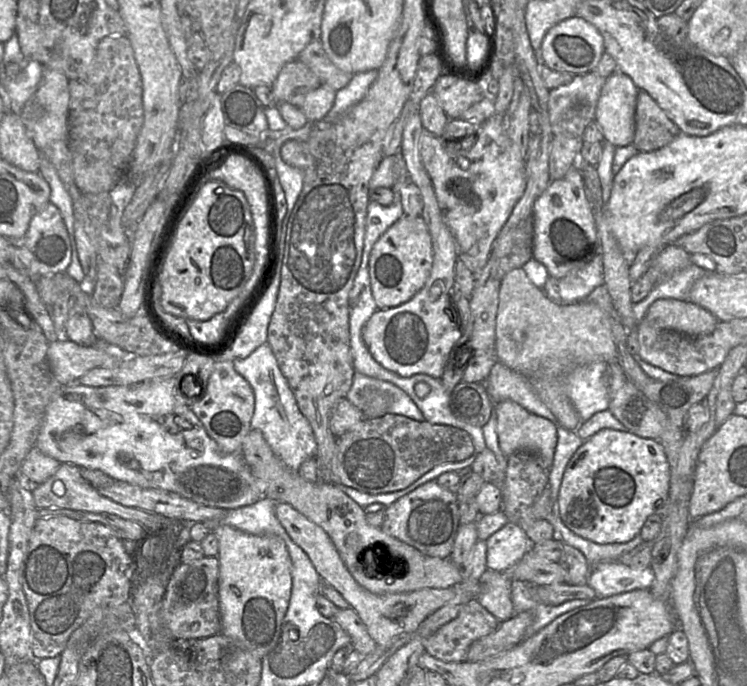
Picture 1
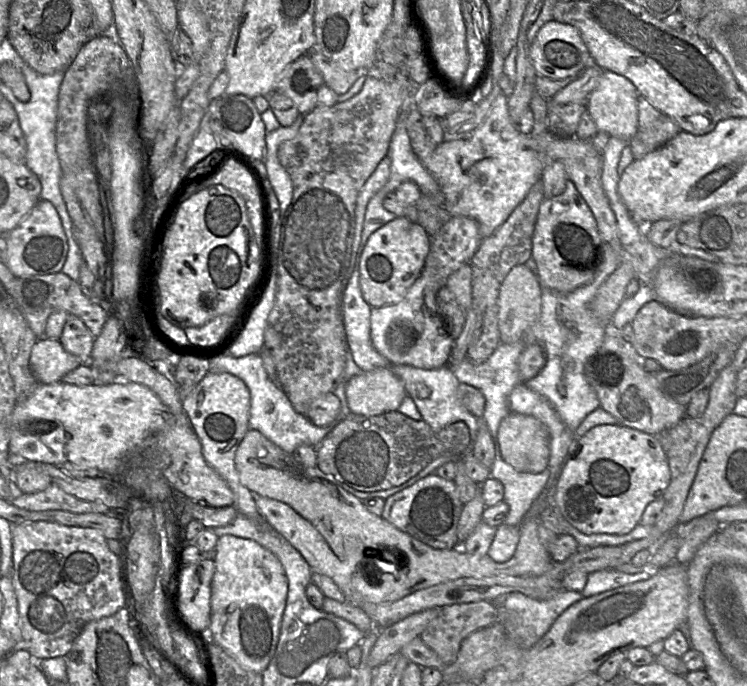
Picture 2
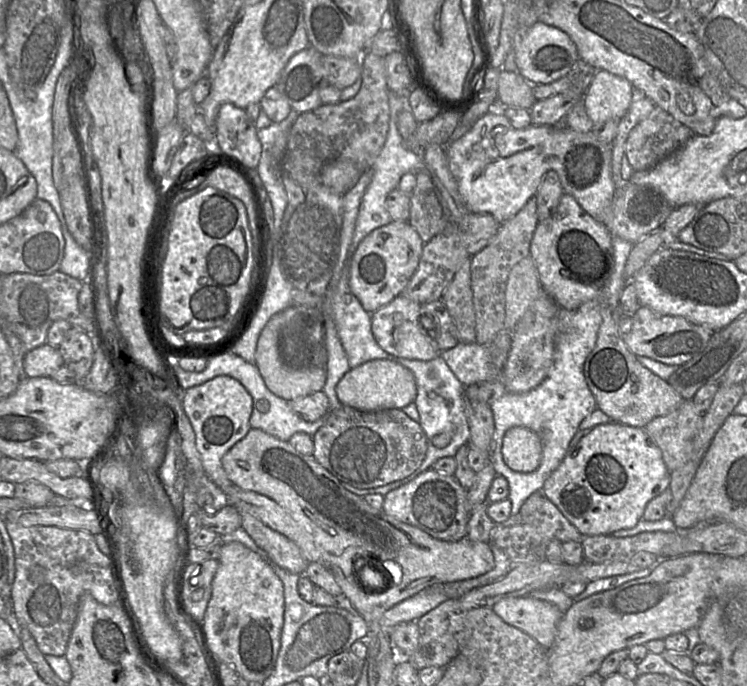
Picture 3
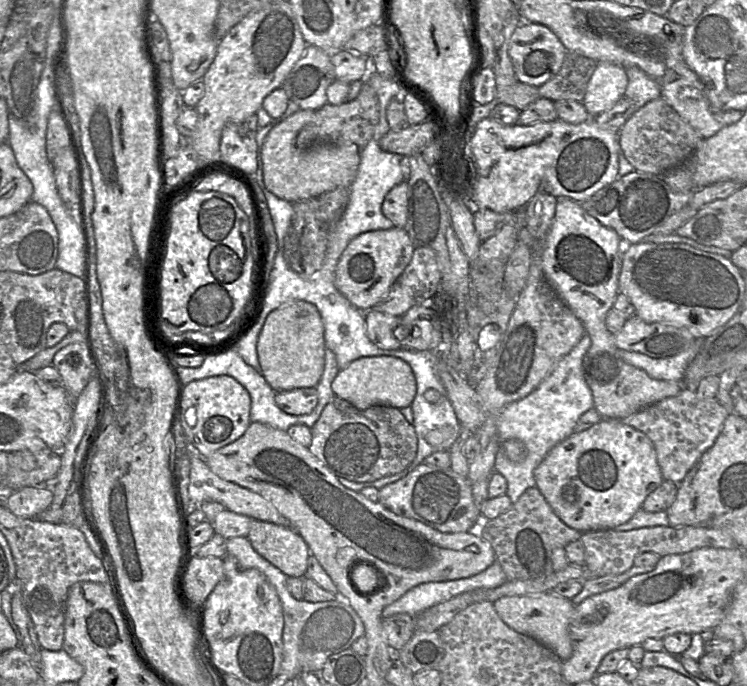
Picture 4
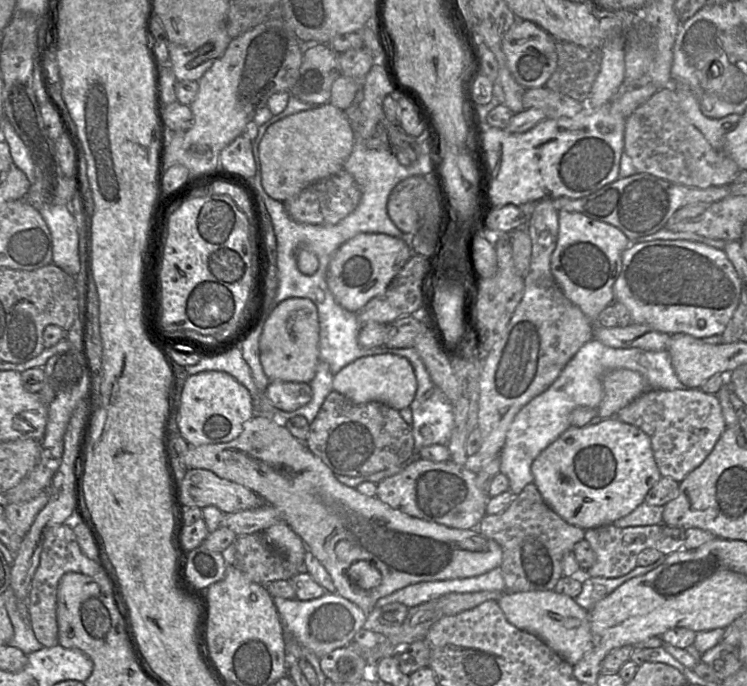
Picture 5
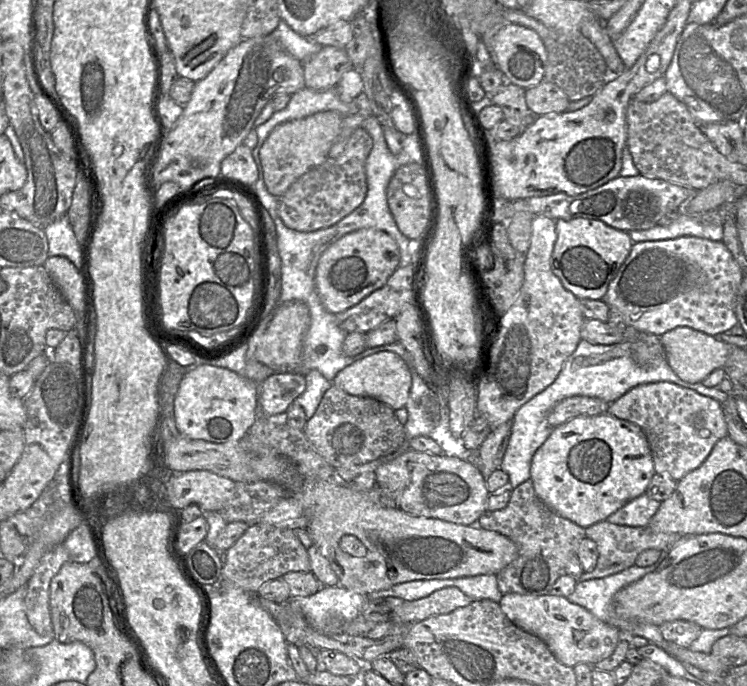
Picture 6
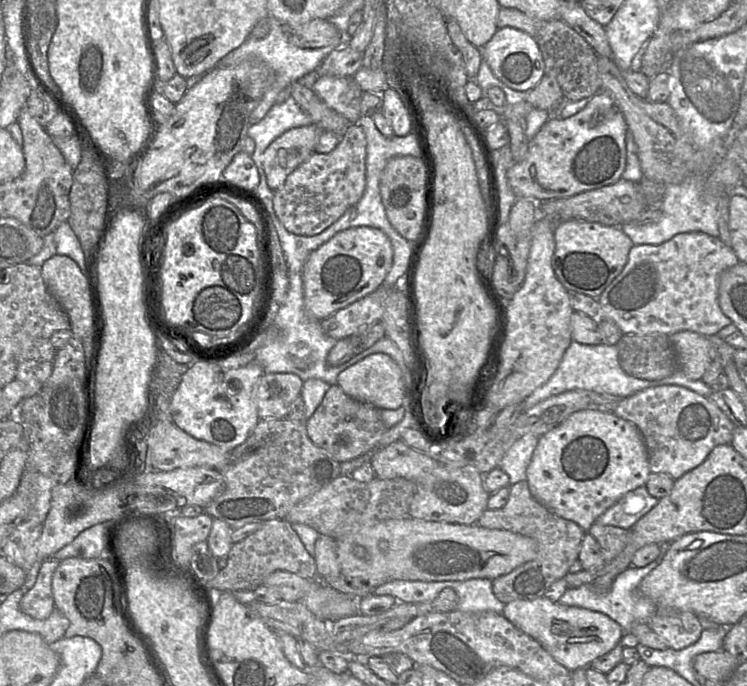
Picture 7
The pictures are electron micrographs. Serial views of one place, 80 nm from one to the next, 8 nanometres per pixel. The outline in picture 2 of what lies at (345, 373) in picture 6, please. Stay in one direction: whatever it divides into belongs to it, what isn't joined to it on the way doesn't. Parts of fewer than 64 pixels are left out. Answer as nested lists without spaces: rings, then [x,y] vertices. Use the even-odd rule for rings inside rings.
[[[385,368],[353,376],[345,384],[345,394],[348,410],[364,416],[397,410],[407,395],[401,380]]]

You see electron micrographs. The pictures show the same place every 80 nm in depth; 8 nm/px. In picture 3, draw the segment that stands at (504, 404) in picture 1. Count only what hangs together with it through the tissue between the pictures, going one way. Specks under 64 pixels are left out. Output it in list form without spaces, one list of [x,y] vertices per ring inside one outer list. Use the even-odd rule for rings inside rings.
[[[518,426],[508,429],[503,437],[501,453],[509,468],[521,473],[535,471],[542,458],[542,443],[537,433]]]

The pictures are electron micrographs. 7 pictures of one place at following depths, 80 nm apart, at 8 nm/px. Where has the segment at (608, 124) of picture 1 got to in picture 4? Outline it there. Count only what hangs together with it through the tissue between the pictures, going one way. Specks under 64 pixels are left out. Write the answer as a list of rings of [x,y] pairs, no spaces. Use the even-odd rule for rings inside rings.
[[[598,62],[583,99],[583,104],[591,118],[611,109],[625,96],[628,85],[626,68],[611,63]]]

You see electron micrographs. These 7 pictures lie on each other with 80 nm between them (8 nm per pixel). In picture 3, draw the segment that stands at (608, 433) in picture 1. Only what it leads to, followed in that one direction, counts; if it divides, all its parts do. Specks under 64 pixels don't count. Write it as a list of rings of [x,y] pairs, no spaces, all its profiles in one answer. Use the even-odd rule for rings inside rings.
[[[611,421],[595,426],[575,446],[569,446],[559,466],[546,479],[542,492],[583,536],[609,535],[634,527],[647,503],[669,488],[670,474],[660,448],[643,428]]]

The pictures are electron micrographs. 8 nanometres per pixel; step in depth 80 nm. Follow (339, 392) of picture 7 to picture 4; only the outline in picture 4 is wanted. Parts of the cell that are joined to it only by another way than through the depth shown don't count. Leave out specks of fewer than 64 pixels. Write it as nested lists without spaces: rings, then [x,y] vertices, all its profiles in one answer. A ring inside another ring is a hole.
[[[334,395],[310,429],[312,440],[308,449],[350,490],[361,491],[365,487],[380,487],[400,480],[407,475],[410,463],[417,453],[418,440],[413,424],[406,420],[399,408],[392,406],[374,405],[358,409],[347,400]]]

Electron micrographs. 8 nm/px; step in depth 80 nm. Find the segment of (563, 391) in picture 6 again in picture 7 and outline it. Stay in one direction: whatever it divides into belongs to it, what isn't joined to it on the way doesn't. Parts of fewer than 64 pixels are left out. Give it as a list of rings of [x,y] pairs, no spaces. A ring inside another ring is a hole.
[[[572,341],[566,349],[554,374],[546,383],[538,387],[522,402],[523,411],[532,408],[537,403],[551,396],[570,390],[589,390],[625,398],[646,388],[662,385],[682,386],[705,397],[709,397],[713,392],[713,390],[701,379],[688,379],[681,371],[676,371],[671,376],[659,380],[645,380],[632,377],[626,374],[621,368],[618,360],[618,349],[616,345],[585,345]],[[533,434],[522,436],[512,444],[503,456],[499,468],[509,476],[510,485],[527,480],[527,468],[539,437],[541,436]]]

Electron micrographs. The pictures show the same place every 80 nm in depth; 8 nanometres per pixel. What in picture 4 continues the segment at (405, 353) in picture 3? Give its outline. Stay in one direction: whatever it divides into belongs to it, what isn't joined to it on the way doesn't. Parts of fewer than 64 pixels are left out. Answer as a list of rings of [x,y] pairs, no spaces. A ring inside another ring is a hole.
[[[376,309],[365,312],[367,337],[381,349],[394,350],[401,348],[394,335],[400,317]]]

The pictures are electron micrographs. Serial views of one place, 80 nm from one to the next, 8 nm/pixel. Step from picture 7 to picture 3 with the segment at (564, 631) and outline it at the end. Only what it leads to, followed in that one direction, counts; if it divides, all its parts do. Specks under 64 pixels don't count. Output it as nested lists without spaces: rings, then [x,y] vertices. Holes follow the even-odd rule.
[[[530,595],[506,596],[494,603],[494,612],[507,624],[550,649],[563,613],[553,604]]]

